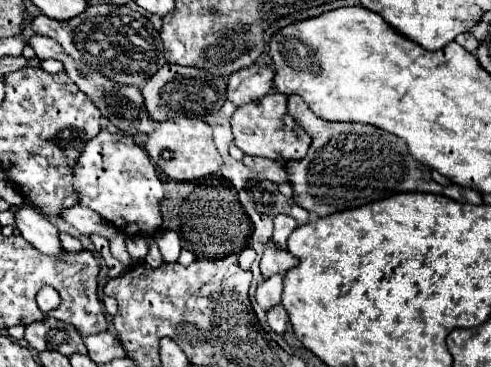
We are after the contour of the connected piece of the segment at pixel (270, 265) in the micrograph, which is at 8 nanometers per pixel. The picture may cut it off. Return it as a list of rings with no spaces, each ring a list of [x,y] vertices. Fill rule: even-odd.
[[[268,240],[260,260],[260,272],[264,278],[270,278],[272,274],[286,274],[296,264],[298,264],[298,258],[294,258],[288,250],[278,250],[274,242]]]

